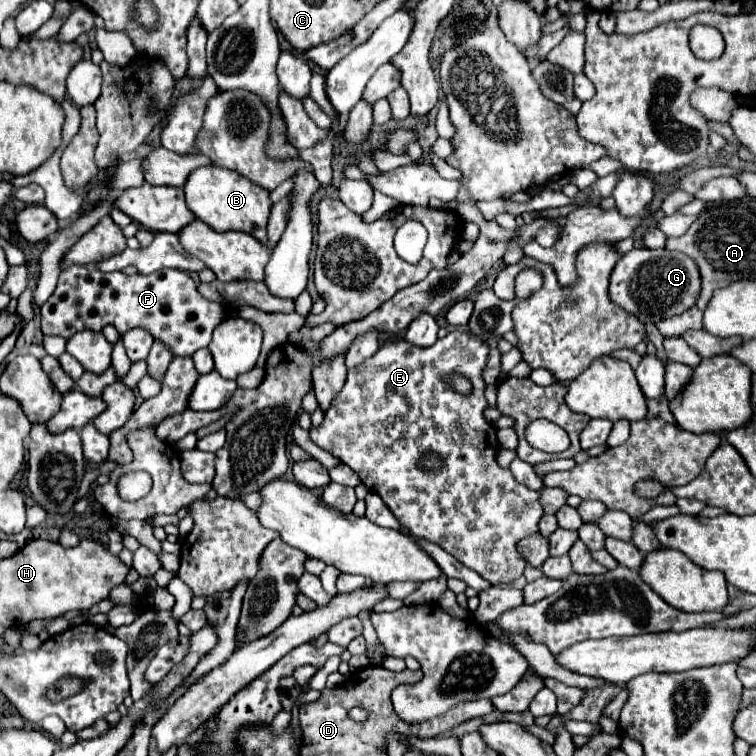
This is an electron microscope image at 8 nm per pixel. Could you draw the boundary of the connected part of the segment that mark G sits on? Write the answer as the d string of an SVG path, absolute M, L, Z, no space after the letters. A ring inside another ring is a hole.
M634 248L624 254L610 274L610 298L622 310L634 314L642 322L660 322L682 314L696 304L700 294L700 274L692 258L682 252Z

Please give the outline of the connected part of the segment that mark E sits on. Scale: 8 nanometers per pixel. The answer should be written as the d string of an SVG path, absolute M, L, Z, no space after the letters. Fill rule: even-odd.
M460 330L450 332L430 348L418 348L404 340L388 340L372 358L362 362L362 368L356 366L354 370L348 370L342 392L324 414L322 426L310 430L310 438L350 466L368 490L380 494L396 520L412 536L440 546L496 586L510 584L522 576L526 560L518 554L516 544L538 532L538 520L544 510L538 504L538 492L518 484L510 470L502 470L496 464L496 430L482 416L486 398L480 372L488 352L490 348L482 340ZM448 374L466 376L472 382L472 390L468 394L456 392L446 382ZM426 454L440 456L444 466L440 470L422 470L418 462Z

